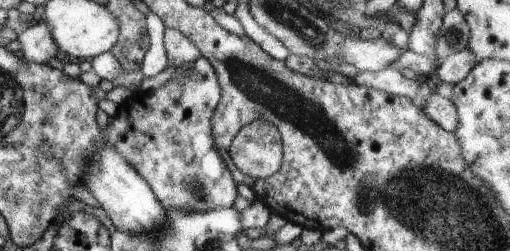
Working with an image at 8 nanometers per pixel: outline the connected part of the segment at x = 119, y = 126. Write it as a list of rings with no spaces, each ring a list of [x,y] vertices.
[[[202,56],[175,73],[175,78],[169,79],[156,92],[145,93],[139,88],[125,102],[118,105],[111,126],[106,128],[106,138],[148,182],[163,208],[191,212],[233,207],[238,195],[237,185],[217,150],[212,131],[212,114],[221,100],[217,72]]]

